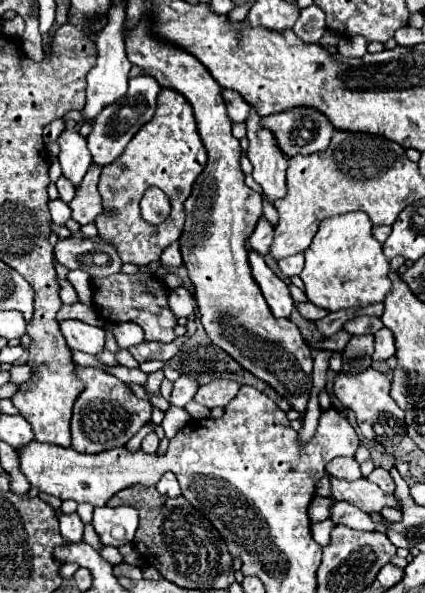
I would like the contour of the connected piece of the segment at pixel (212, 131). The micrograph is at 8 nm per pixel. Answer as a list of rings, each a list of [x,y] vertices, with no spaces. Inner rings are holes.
[[[148,19],[140,21],[138,27],[126,35],[126,53],[130,63],[138,65],[144,75],[154,77],[160,87],[184,95],[194,109],[198,135],[208,153],[208,163],[184,203],[186,225],[180,237],[184,265],[196,289],[200,321],[214,345],[224,349],[246,371],[266,381],[292,409],[306,413],[312,391],[312,353],[290,319],[276,319],[270,313],[258,283],[252,279],[246,239],[252,235],[258,217],[262,217],[262,197],[244,183],[244,173],[238,165],[242,149],[240,141],[232,135],[232,121],[226,115],[222,89],[194,55],[182,53],[180,47],[160,41],[150,33]],[[266,351],[272,353],[266,355]],[[276,355],[280,355],[280,367],[268,367],[268,363],[278,361]]]

